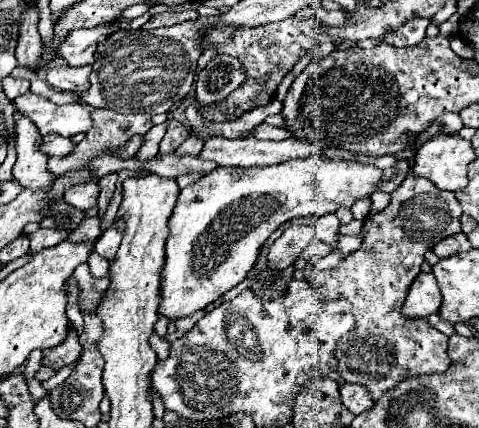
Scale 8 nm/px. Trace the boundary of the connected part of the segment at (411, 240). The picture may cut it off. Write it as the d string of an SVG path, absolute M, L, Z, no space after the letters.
M414 172L406 176L406 180L390 194L390 204L378 212L370 214L362 226L362 246L346 256L340 266L332 270L324 270L314 274L314 267L309 265L304 273L310 286L326 298L346 298L352 302L352 314L356 318L356 326L352 334L338 344L336 358L338 358L338 372L344 382L360 382L368 386L372 398L380 398L390 386L396 386L400 378L408 374L434 374L444 372L448 368L448 336L434 330L428 320L406 320L400 314L400 306L408 294L408 286L420 274L420 266L424 262L424 254L436 246L436 242L460 232L460 216L462 208L456 202L452 192L444 192L436 188L432 182L423 177L418 177Z

